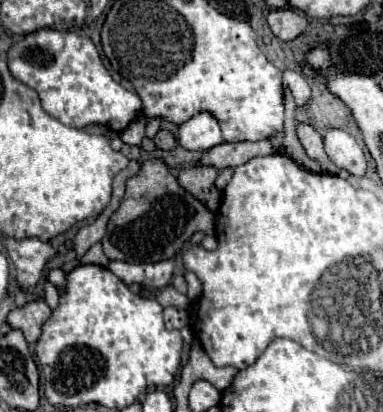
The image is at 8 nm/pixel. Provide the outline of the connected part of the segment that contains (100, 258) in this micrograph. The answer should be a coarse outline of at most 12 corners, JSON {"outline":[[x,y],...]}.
{"outline":[[100,244],[88,248],[80,258],[82,264],[108,266]]}

